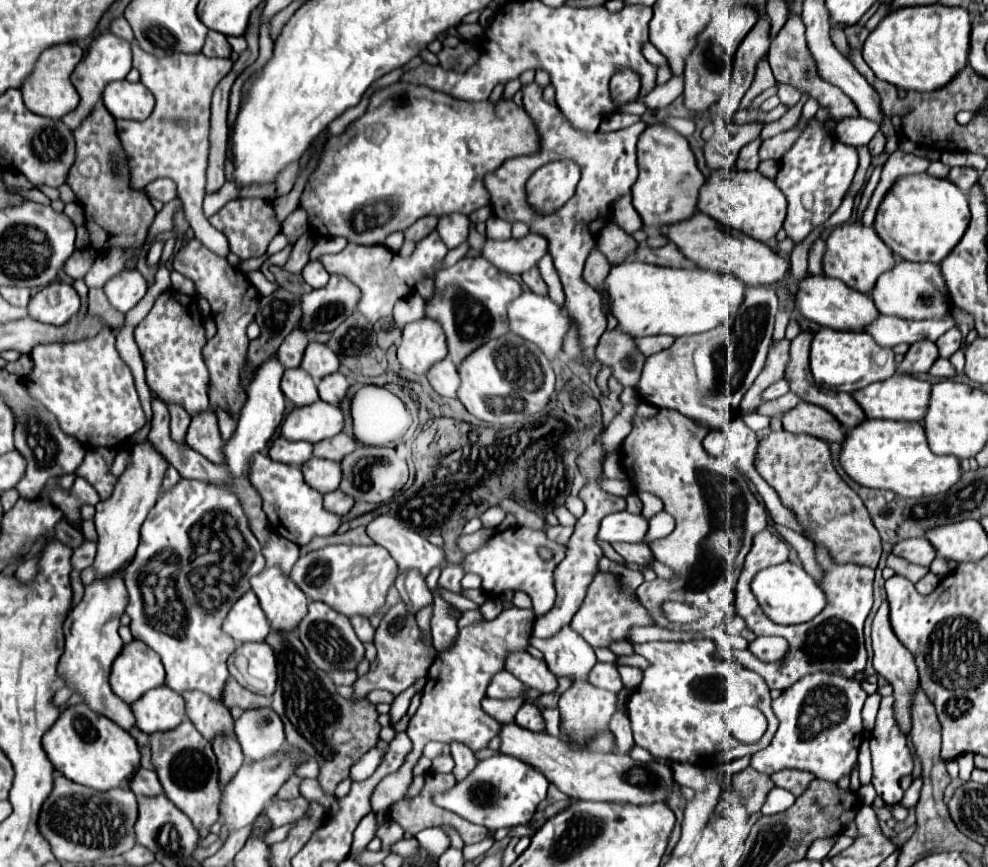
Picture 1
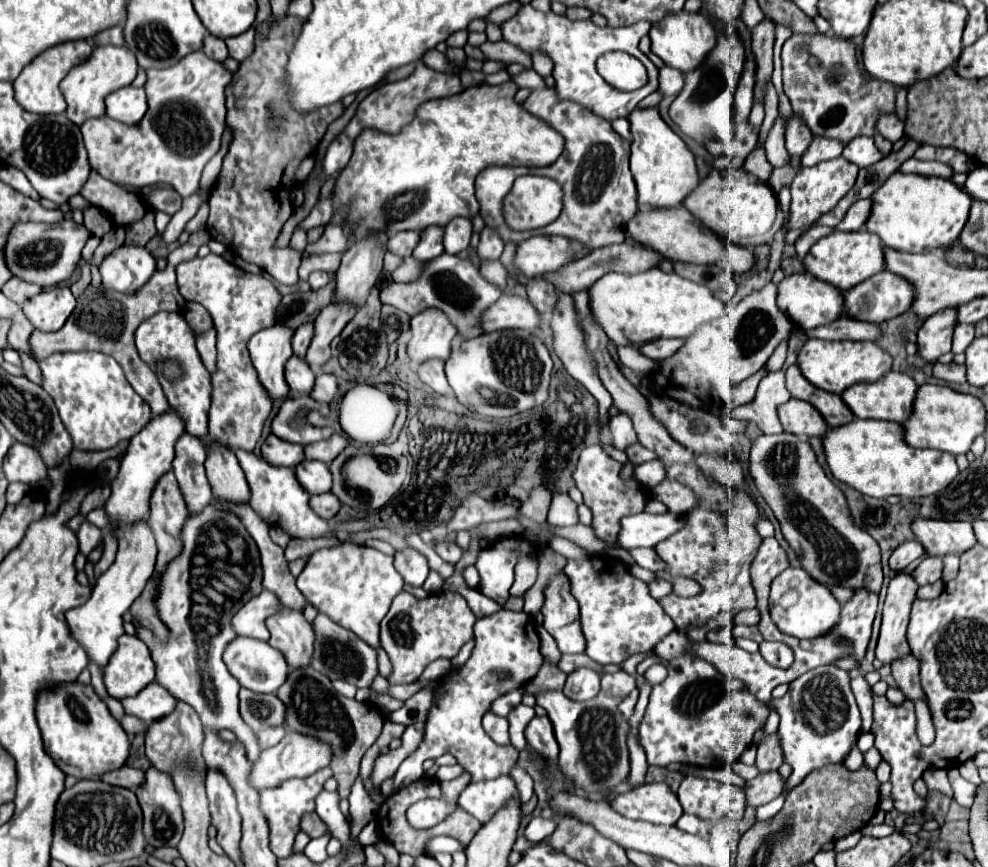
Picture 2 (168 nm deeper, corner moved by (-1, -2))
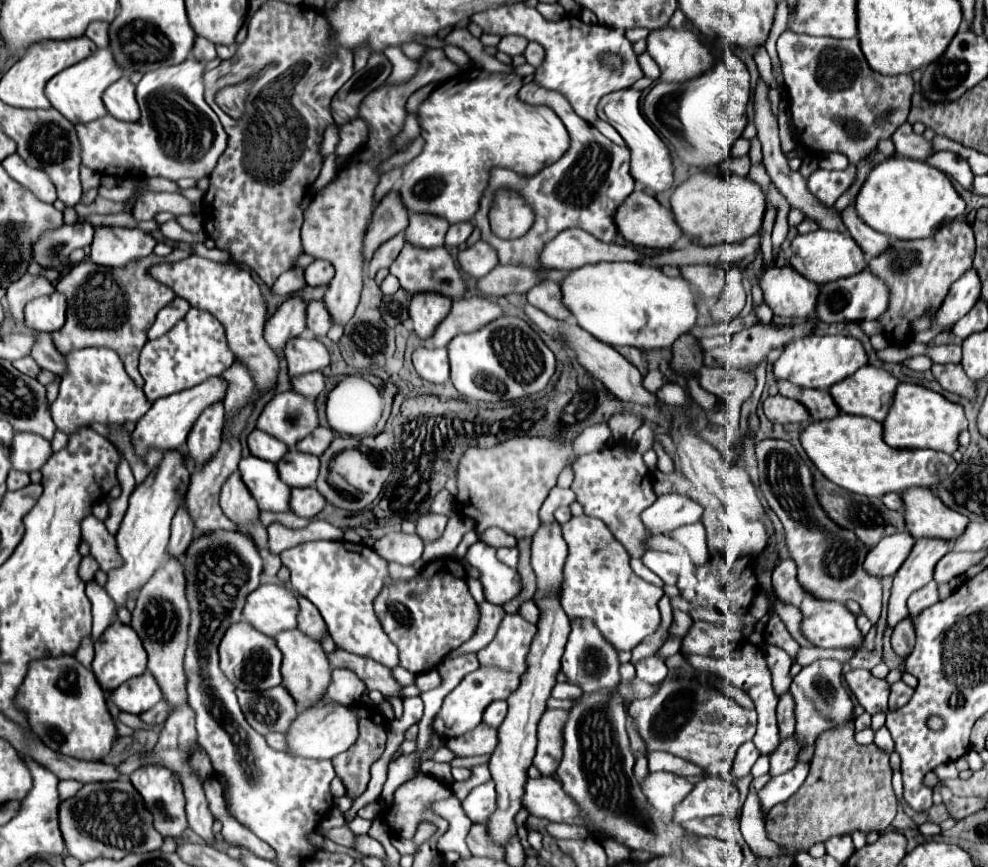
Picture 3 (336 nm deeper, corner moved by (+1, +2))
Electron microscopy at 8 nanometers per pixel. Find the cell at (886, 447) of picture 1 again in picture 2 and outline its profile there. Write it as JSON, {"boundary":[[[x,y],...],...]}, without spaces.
{"boundary":[[[853,419],[823,435],[827,465],[837,481],[869,497],[925,497],[945,489],[957,477],[955,455],[935,449],[913,449],[901,439],[901,425],[875,419]]]}

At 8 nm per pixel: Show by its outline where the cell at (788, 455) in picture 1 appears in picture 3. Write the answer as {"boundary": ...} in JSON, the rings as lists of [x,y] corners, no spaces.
{"boundary":[[[785,439],[755,441],[755,457],[761,493],[785,527],[785,543],[791,559],[797,563],[797,579],[801,585],[821,599],[855,599],[869,621],[875,623],[881,613],[881,581],[863,569],[867,549],[855,533],[837,527],[823,511],[807,463]]]}

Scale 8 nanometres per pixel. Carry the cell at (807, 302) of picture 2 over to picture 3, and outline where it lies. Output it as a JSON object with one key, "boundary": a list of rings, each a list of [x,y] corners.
{"boundary":[[[791,265],[765,269],[759,277],[759,285],[765,303],[777,317],[803,319],[815,315],[819,287],[797,273]]]}

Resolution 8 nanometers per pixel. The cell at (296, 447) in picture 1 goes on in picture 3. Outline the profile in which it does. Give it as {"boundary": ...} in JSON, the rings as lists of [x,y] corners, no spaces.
{"boundary":[[[255,429],[249,435],[247,443],[249,443],[251,455],[257,455],[257,457],[261,457],[265,461],[271,461],[271,463],[279,463],[289,451],[289,447],[285,443],[281,443],[273,435],[269,435],[265,431],[259,431],[259,429]]]}

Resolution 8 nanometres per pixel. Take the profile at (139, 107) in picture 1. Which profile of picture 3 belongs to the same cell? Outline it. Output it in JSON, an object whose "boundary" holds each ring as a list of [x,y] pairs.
{"boundary":[[[121,77],[103,93],[103,103],[107,113],[119,121],[137,121],[139,119],[139,105],[135,99],[135,85]]]}

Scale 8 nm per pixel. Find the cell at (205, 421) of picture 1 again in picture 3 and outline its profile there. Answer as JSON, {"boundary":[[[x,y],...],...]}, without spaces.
{"boundary":[[[239,471],[231,473],[231,477],[221,487],[221,509],[231,521],[237,521],[241,525],[239,531],[247,531],[253,537],[259,549],[267,545],[267,531],[263,529],[263,525],[257,525],[257,503],[253,501],[249,489],[245,489]]]}

